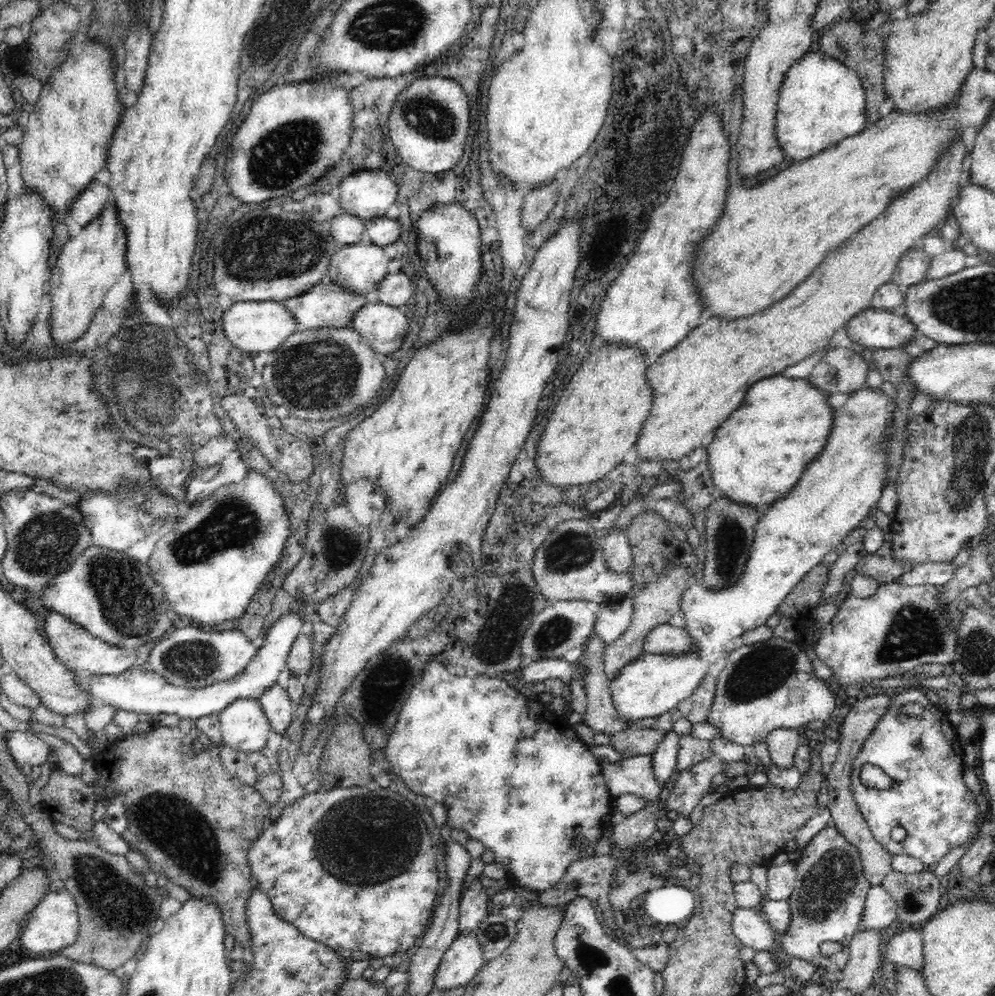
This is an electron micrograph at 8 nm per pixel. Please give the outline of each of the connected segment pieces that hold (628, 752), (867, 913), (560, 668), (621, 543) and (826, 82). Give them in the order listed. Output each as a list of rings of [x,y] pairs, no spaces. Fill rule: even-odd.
[[[623,718],[626,726],[618,732],[609,734],[610,746],[624,757],[642,756],[653,753],[663,741],[666,731],[658,733],[654,728],[642,729],[635,722]]]
[[[881,884],[869,886],[865,901],[863,916],[859,922],[860,929],[881,930],[888,924],[894,925],[897,918],[897,903],[890,891]]]
[[[569,657],[546,658],[528,664],[521,672],[518,681],[528,687],[529,682],[545,682],[548,679],[560,679],[568,686],[572,680],[574,667]]]
[[[615,526],[601,540],[604,560],[612,572],[622,574],[633,567],[632,546],[628,542],[626,531],[619,531]]]
[[[813,48],[794,62],[780,87],[776,136],[790,162],[802,162],[835,146],[868,126],[862,79],[838,59]]]

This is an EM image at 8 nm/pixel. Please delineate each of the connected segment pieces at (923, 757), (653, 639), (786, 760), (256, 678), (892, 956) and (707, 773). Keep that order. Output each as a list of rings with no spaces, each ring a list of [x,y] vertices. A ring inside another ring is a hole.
[[[910,687],[908,690],[904,690],[904,692],[900,692],[900,694],[896,694],[893,700],[890,701],[888,705],[887,711],[882,714],[880,720],[878,720],[874,730],[870,733],[870,736],[864,741],[862,748],[854,763],[852,764],[852,772],[851,772],[851,791],[854,794],[853,799],[856,801],[860,812],[864,815],[872,834],[875,836],[875,839],[882,845],[886,850],[888,850],[892,854],[905,854],[918,860],[922,861],[928,868],[932,868],[936,865],[936,863],[948,854],[950,850],[954,850],[957,846],[964,844],[968,838],[970,838],[973,834],[975,834],[978,830],[978,805],[976,804],[976,800],[974,796],[971,794],[970,789],[966,787],[966,783],[963,780],[963,772],[964,772],[964,743],[960,740],[960,737],[957,733],[957,727],[948,720],[947,713],[940,709],[937,705],[932,705],[926,694],[920,689],[916,687]],[[906,704],[921,704],[924,707],[924,712],[920,714],[920,716],[909,716],[908,714],[904,714],[902,710],[900,710],[901,706]],[[864,764],[872,764],[874,766],[878,766],[884,771],[888,776],[889,780],[891,780],[892,784],[890,787],[886,789],[876,789],[866,787],[860,781],[860,773]],[[896,826],[900,826],[900,828],[904,828],[906,830],[906,838],[901,842],[897,842],[892,839],[892,830],[896,828]]]
[[[662,624],[646,636],[644,651],[648,653],[680,656],[681,654],[697,653],[694,639],[688,635],[685,628],[672,627]]]
[[[777,728],[768,734],[765,742],[772,758],[772,765],[784,769],[794,766],[795,752],[800,744],[797,729]]]
[[[284,614],[273,626],[264,634],[266,635],[265,644],[259,648],[258,653],[252,658],[252,661],[246,666],[246,669],[240,674],[236,674],[232,678],[215,683],[214,685],[192,689],[180,686],[173,686],[166,682],[165,678],[158,673],[152,673],[143,669],[137,669],[136,667],[128,670],[122,674],[117,675],[93,675],[86,672],[80,672],[76,675],[76,687],[80,691],[86,691],[86,693],[92,695],[92,699],[100,701],[102,705],[110,705],[119,708],[119,710],[125,710],[130,712],[148,712],[150,714],[177,714],[181,719],[197,720],[202,716],[210,716],[210,714],[218,715],[228,705],[232,705],[232,702],[238,700],[257,700],[268,690],[270,686],[276,684],[278,680],[278,674],[287,668],[287,660],[294,645],[296,638],[300,635],[300,629],[302,628],[302,619],[299,614]]]
[[[902,926],[902,931],[890,937],[885,947],[885,960],[893,962],[897,966],[906,966],[918,971],[921,976],[923,965],[923,942],[921,931],[918,927]]]
[[[716,753],[709,757],[708,760],[702,760],[678,774],[674,788],[670,790],[670,796],[666,800],[668,810],[676,810],[679,816],[686,818],[708,793],[708,788],[712,786],[712,778],[731,764],[720,760]]]

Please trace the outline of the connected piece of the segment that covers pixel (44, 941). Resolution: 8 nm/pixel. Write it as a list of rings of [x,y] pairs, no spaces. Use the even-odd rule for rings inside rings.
[[[62,879],[51,880],[44,900],[31,910],[24,922],[26,928],[18,937],[18,944],[30,952],[54,952],[70,946],[78,938],[79,914],[72,893],[64,886]]]

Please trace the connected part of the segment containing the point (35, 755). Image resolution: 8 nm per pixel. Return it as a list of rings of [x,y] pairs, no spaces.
[[[32,730],[10,731],[3,741],[12,755],[16,767],[22,768],[27,765],[44,765],[55,749],[47,742],[44,742],[41,735],[35,734]]]

